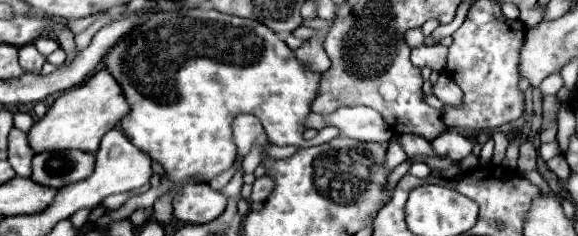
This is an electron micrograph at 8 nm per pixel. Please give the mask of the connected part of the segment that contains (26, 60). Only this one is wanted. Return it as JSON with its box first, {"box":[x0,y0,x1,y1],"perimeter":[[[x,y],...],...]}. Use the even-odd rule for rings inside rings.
{"box":[19,43,45,71],"perimeter":[[[33,43],[19,47],[19,63],[25,71],[41,71],[45,57],[35,49]]]}

